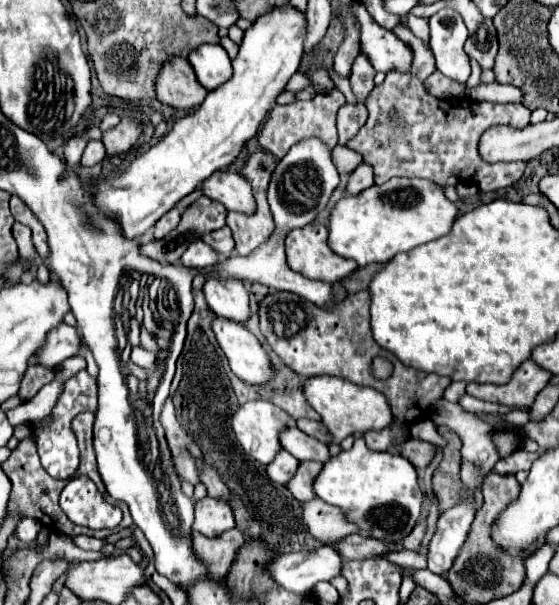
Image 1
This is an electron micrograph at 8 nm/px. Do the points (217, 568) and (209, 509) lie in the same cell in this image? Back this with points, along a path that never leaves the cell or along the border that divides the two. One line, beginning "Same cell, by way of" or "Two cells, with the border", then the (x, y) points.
Two cells, with the border (191, 531), (200, 532), (205, 537), (213, 538), (236, 527)

